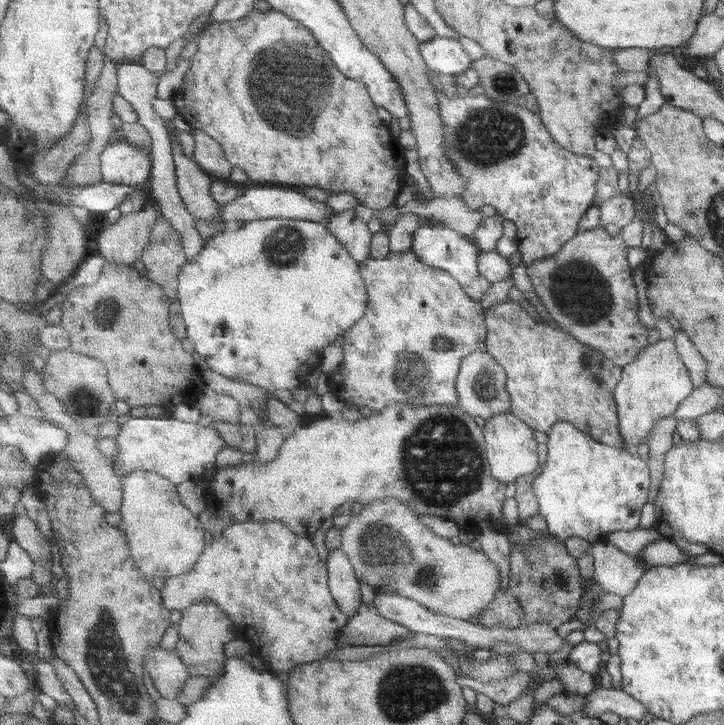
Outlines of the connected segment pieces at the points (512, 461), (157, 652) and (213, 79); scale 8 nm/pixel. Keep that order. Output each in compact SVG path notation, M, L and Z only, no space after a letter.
M510 411L489 418L484 426L484 438L492 474L501 482L515 482L519 476L533 474L537 468L537 452L533 440L533 427Z
M158 644L146 652L144 667L159 694L166 699L177 700L177 693L185 687L190 677L181 656L175 650L165 650Z
M270 8L265 12L251 11L241 19L229 22L215 22L207 24L200 33L198 50L193 55L191 68L186 72L183 86L175 90L173 99L177 104L179 115L191 126L199 128L209 136L221 143L225 157L236 166L245 171L247 177L255 182L278 182L278 184L291 184L293 188L302 186L315 186L329 190L332 193L351 191L359 197L361 205L371 209L383 210L396 203L397 195L404 186L406 161L402 157L399 139L396 139L389 130L388 124L381 120L378 106L369 94L368 85L357 79L349 78L336 67L331 55L316 40L312 31L297 19L289 17L283 11Z

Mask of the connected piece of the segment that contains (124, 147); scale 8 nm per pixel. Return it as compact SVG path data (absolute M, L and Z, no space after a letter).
M129 141L109 142L103 154L104 181L124 185L142 185L152 177L152 158Z

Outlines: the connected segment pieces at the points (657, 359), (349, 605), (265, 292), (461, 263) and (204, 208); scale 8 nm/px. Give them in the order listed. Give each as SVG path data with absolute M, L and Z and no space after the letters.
M672 338L658 339L654 344L641 347L637 357L620 368L620 378L612 393L624 449L633 452L637 445L646 443L654 421L673 414L692 388Z
M337 547L329 552L327 557L329 582L333 597L337 605L349 615L355 617L361 609L361 590L356 570L342 547Z
M274 218L244 221L242 227L234 232L220 231L205 239L201 254L191 259L191 262L186 262L178 278L180 313L185 319L187 336L193 342L194 350L205 358L205 367L228 376L228 378L265 388L270 393L279 389L292 392L295 388L307 388L308 375L313 366L319 364L322 350L327 345L332 345L337 340L337 336L344 336L349 332L353 325L365 316L368 304L367 284L360 272L360 263L353 258L340 239L329 230L328 224L305 219Z
M439 221L439 224L427 224L422 222L413 238L413 248L411 249L421 261L429 263L429 266L437 267L449 271L464 287L465 292L477 301L481 300L489 288L491 281L487 280L479 270L480 247L466 235L449 228L447 224Z
M168 124L173 141L173 156L178 177L178 190L187 206L187 210L195 216L195 219L207 220L207 222L221 222L221 206L211 194L213 177L202 170L194 158L183 152L183 146L176 135L176 128Z

